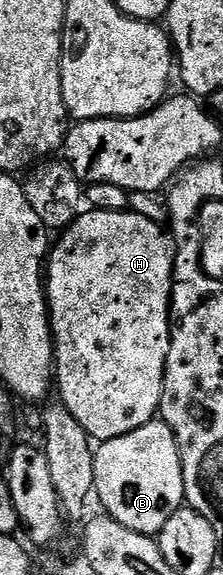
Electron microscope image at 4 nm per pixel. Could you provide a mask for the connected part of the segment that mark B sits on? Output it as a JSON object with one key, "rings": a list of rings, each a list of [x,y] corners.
{"rings":[[[155,419],[128,435],[101,442],[94,449],[94,493],[106,508],[105,516],[124,523],[128,531],[157,535],[186,500],[182,460],[170,428]]]}

